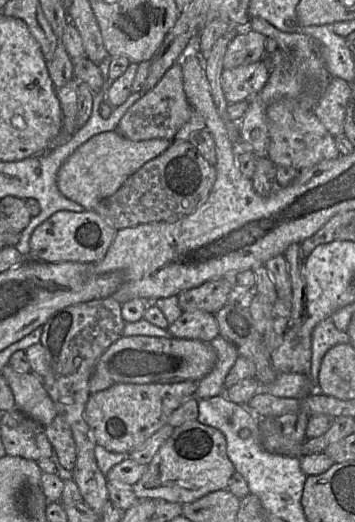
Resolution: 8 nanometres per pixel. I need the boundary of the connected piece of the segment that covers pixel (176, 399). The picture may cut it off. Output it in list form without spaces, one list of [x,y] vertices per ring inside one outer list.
[[[198,382],[113,384],[91,394],[84,410],[84,418],[97,446],[109,452],[129,454],[142,446],[154,433],[168,423],[172,412],[184,401],[196,397]]]

